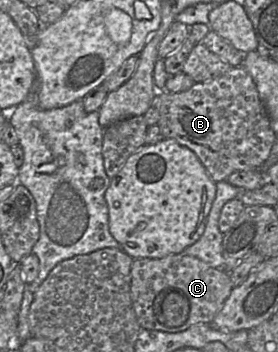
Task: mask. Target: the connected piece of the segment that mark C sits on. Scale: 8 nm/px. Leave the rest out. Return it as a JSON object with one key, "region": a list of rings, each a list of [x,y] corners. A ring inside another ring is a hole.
{"region":[[[186,254],[168,255],[161,259],[138,258],[131,266],[131,301],[142,329],[178,333],[199,323],[211,324],[222,309],[233,286],[229,273],[223,269],[211,267],[206,262]]]}

